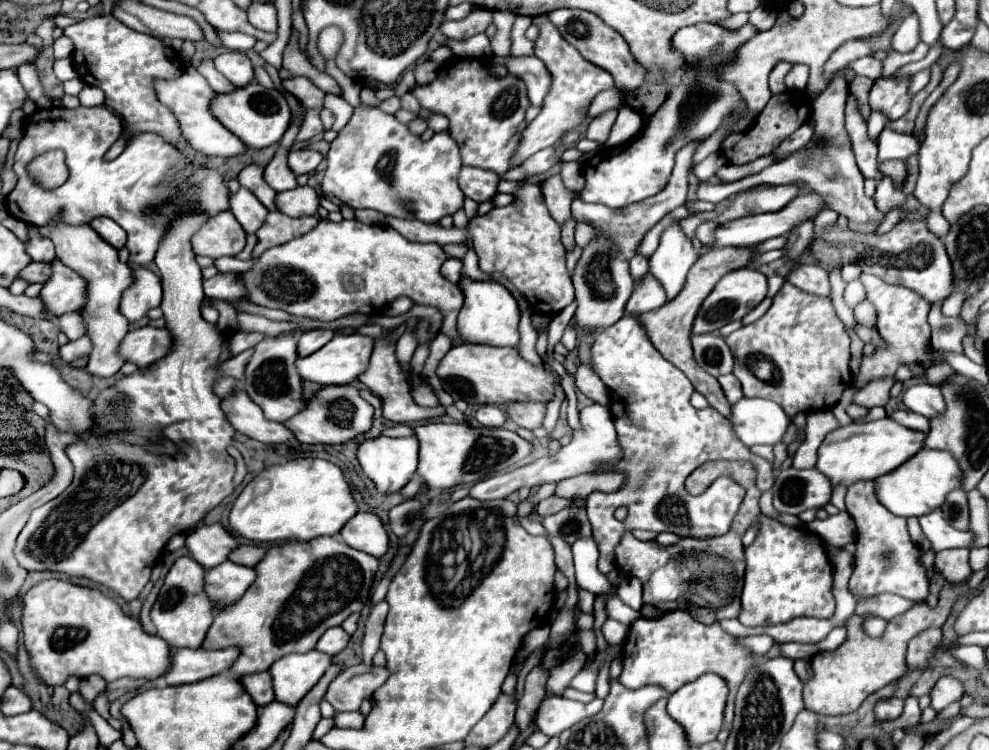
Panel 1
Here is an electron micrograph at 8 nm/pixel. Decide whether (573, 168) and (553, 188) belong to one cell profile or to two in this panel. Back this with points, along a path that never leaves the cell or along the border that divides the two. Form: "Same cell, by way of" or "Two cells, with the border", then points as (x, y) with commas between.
Two cells, with the border (560, 174), (563, 184), (572, 193), (576, 195)

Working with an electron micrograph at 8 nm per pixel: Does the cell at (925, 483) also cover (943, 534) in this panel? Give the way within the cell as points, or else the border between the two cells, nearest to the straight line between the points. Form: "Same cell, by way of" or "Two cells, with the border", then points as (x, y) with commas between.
Two cells, with the border (919, 518), (921, 516), (927, 515), (929, 512), (932, 512), (935, 508), (942, 507)

